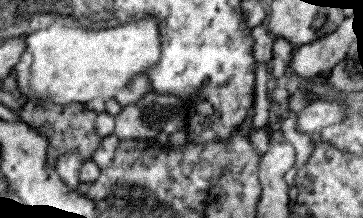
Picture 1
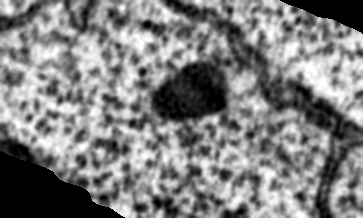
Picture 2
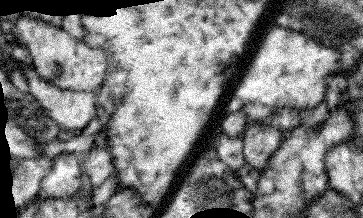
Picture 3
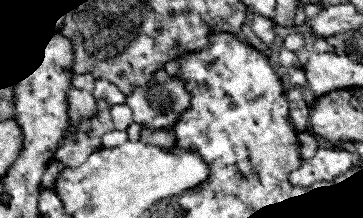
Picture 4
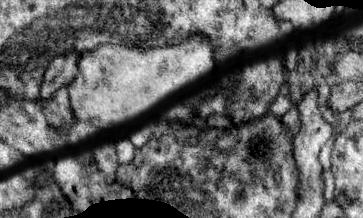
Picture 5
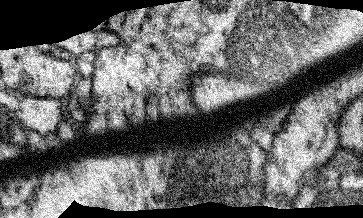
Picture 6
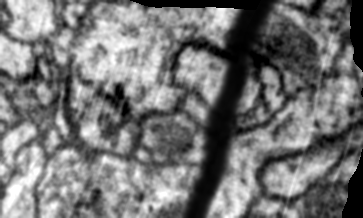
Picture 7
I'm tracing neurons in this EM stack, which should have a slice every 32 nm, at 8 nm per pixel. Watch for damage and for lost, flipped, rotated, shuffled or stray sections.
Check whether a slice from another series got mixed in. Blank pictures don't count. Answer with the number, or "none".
2

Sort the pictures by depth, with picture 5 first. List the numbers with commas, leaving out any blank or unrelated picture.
5, 1, 7, 4, 6, 3

